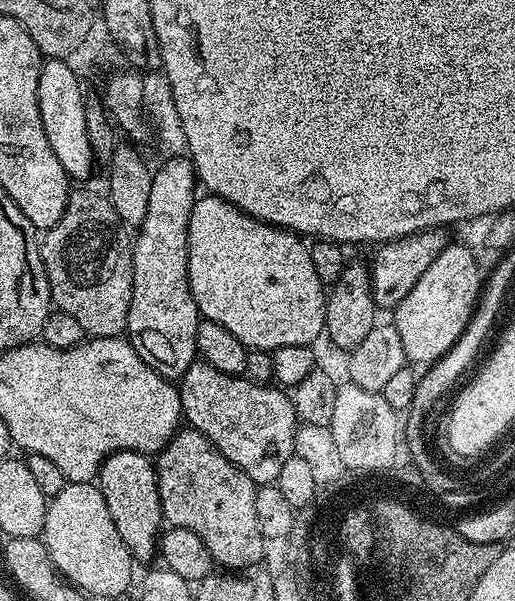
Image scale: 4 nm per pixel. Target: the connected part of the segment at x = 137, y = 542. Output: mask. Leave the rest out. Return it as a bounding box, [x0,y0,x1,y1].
[98,452,164,557]

